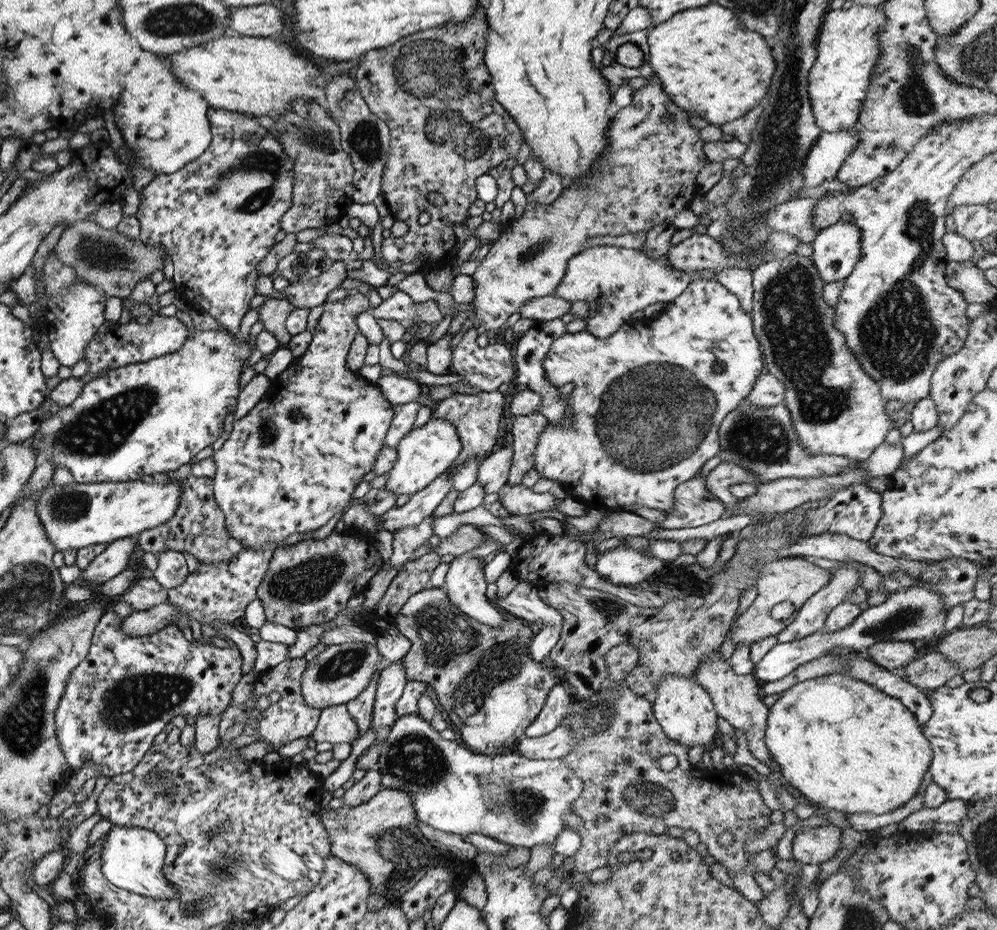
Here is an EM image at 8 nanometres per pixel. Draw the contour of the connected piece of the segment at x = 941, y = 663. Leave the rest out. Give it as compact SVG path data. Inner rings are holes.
M926 653L916 660L892 670L896 676L904 678L911 685L920 690L934 690L939 686L945 686L946 682L954 676L963 674L963 670L949 661L942 653Z

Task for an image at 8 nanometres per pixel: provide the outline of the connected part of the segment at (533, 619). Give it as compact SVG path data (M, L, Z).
M522 581L506 598L496 599L493 603L502 612L527 622L535 633L544 626L562 626L563 616L544 603L538 597L538 592L539 589L534 588L531 583Z

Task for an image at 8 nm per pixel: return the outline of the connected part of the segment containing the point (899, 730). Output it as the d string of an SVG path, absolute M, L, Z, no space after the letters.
M830 673L829 675L819 676L804 682L796 683L788 690L780 693L780 698L769 709L767 717L767 727L765 732L765 743L770 751L771 758L782 775L788 781L789 788L794 791L801 800L811 802L826 810L840 810L848 816L851 814L884 814L896 808L902 807L916 794L925 770L929 768L933 757L933 750L929 740L924 736L919 722L914 718L914 714L903 706L896 698L887 696L885 692L878 690L875 686L868 684L860 679L850 678L842 673Z

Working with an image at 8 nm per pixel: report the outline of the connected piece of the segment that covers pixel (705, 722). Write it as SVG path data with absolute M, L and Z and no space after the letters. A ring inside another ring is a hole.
M668 673L659 680L655 691L658 698L652 702L654 717L672 741L680 743L684 750L714 741L719 731L717 713L708 691L698 681Z

